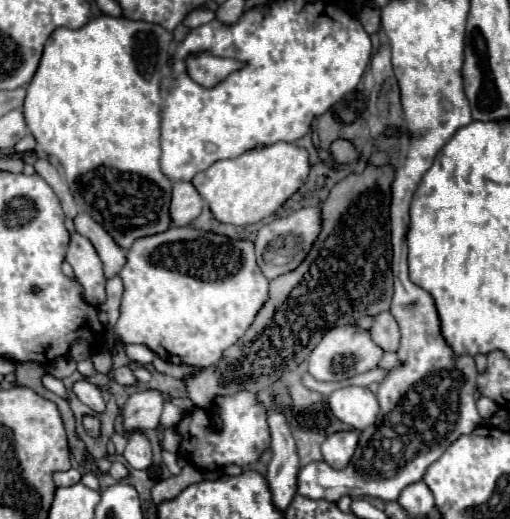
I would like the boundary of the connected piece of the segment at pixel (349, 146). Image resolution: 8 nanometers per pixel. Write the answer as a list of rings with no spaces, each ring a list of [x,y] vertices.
[[[336,139],[336,141],[332,141],[330,153],[332,153],[334,161],[340,163],[340,165],[348,165],[348,163],[360,161],[360,153],[358,153],[356,145],[352,141],[348,141],[348,139]]]

